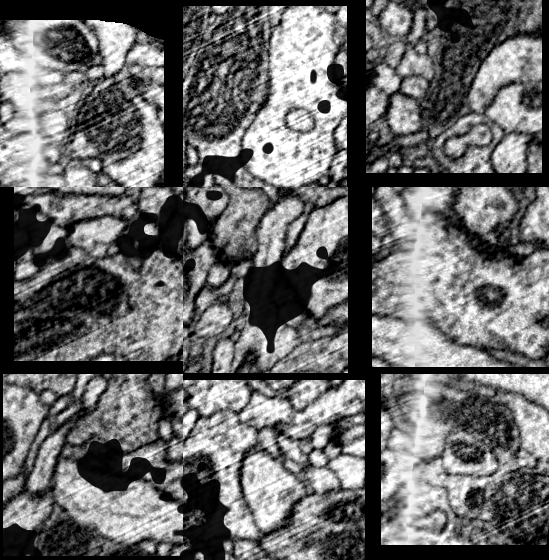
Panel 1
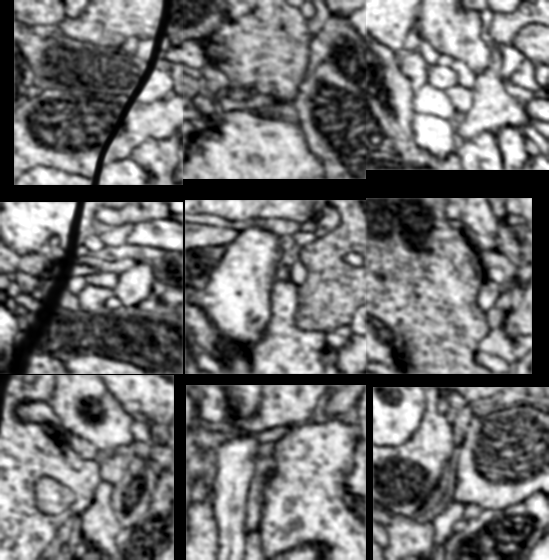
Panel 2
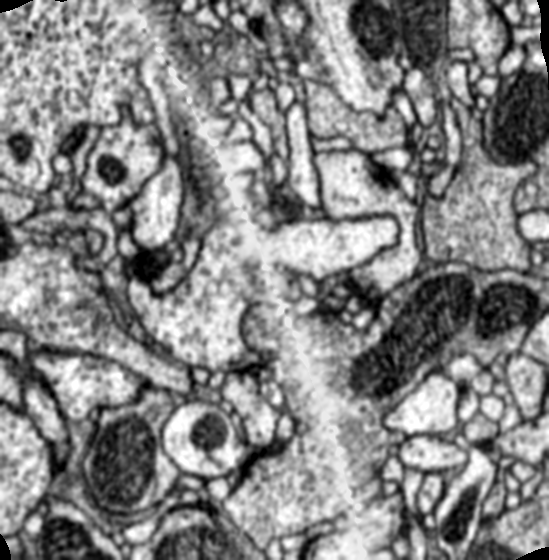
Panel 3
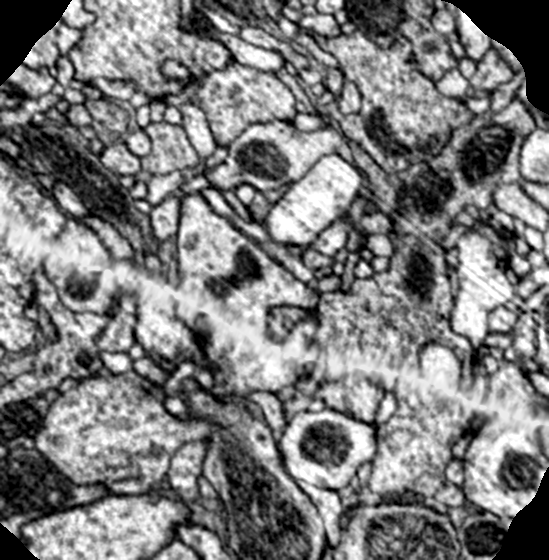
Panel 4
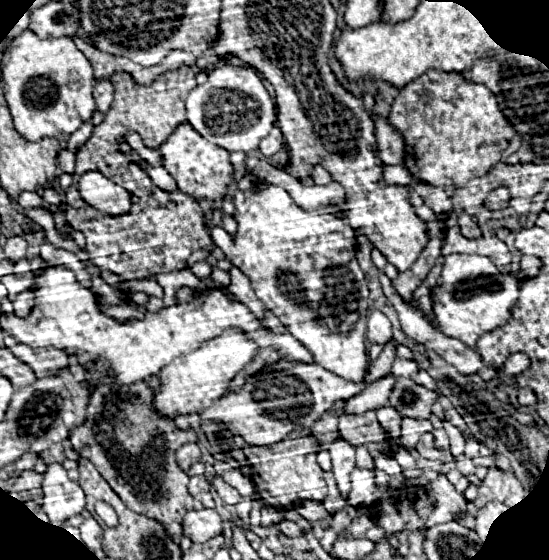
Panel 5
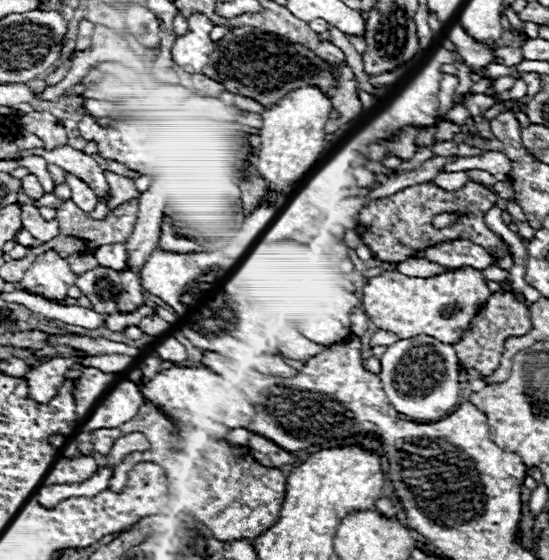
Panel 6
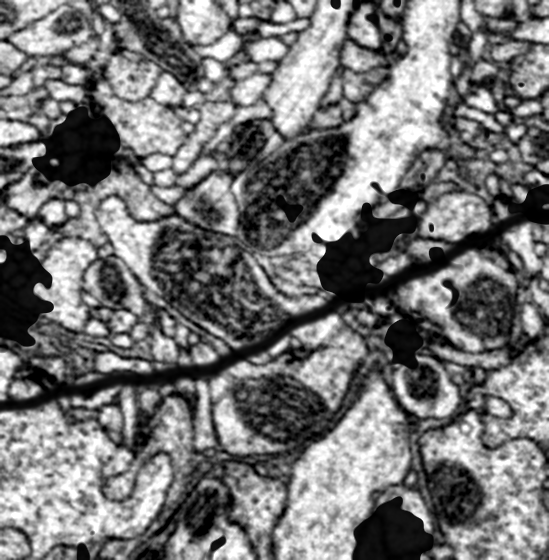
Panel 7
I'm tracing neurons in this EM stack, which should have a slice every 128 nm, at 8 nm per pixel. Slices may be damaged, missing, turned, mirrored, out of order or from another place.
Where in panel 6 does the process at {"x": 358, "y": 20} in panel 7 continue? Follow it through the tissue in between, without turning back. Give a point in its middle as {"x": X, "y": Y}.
{"x": 309, "y": 5}

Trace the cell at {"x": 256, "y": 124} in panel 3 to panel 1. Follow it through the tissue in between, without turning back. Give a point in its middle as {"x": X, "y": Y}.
{"x": 373, "y": 102}

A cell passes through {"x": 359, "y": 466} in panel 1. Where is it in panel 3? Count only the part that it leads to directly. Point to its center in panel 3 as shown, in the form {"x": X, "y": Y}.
{"x": 468, "y": 405}

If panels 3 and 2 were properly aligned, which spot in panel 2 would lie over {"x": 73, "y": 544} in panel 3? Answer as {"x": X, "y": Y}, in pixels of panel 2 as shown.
{"x": 471, "y": 553}

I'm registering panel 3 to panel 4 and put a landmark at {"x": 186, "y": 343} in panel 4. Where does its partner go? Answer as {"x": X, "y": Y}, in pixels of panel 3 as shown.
{"x": 165, "y": 278}

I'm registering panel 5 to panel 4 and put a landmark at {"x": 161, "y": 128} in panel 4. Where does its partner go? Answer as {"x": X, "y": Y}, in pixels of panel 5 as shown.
{"x": 378, "y": 432}

